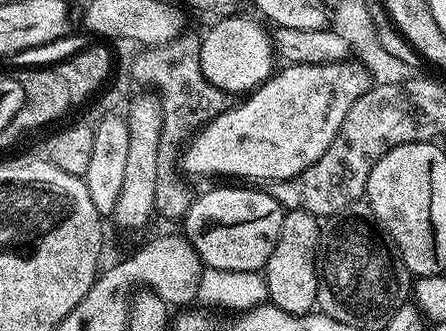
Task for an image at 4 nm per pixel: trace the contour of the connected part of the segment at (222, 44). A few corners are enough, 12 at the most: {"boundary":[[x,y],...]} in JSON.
{"boundary":[[228,16],[200,42],[202,74],[247,94],[278,52],[259,19]]}

